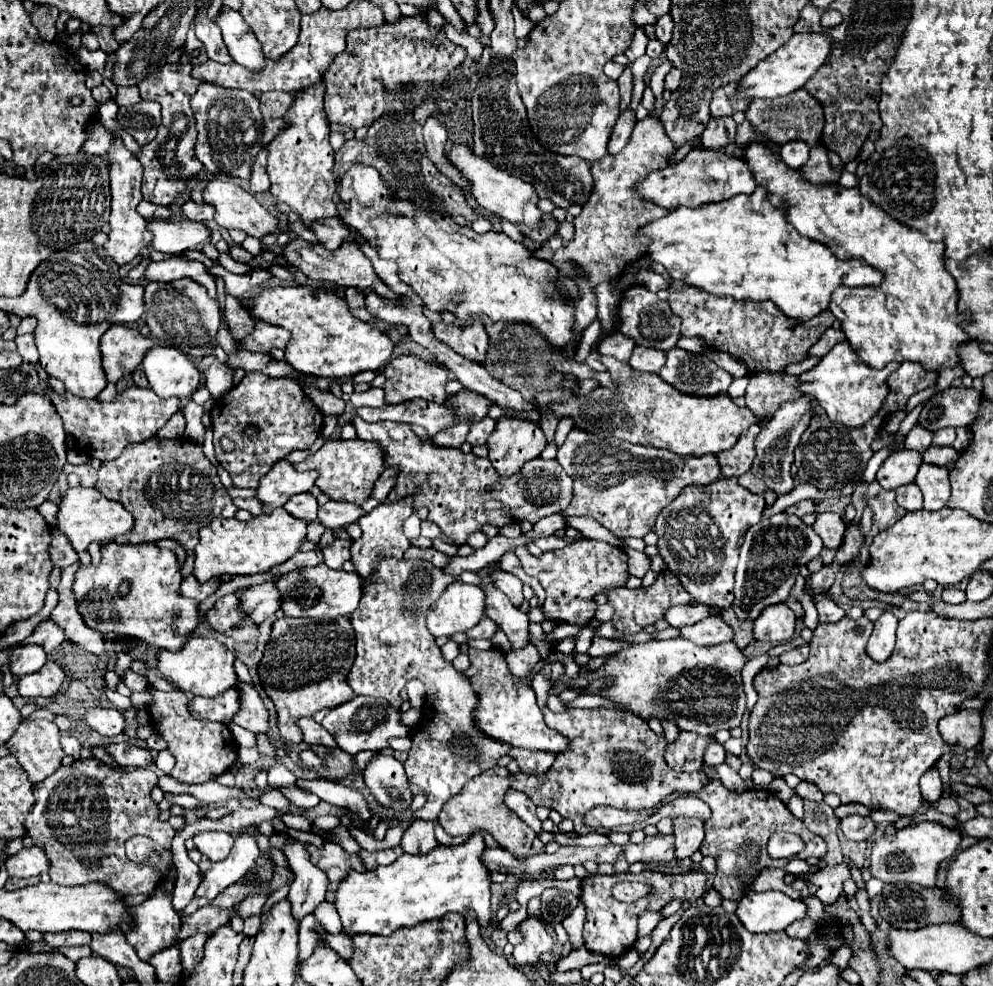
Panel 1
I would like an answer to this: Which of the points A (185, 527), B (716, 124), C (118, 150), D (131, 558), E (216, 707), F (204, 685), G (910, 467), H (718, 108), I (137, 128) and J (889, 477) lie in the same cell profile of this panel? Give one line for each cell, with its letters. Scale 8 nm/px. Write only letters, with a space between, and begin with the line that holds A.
A
B
C
D
E
F
G J
H
I

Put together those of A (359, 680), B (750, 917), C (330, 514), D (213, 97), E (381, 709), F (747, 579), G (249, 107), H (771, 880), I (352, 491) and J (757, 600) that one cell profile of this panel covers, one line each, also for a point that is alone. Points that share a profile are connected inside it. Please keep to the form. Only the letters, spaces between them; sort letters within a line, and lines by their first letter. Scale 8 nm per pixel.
A
B
C
D G
E
F J
H
I

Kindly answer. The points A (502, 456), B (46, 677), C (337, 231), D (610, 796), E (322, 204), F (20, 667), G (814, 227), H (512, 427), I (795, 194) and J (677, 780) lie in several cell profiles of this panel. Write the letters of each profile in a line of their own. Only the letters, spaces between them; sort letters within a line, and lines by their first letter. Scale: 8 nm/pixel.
A H
B
C
D J
E
F
G I

